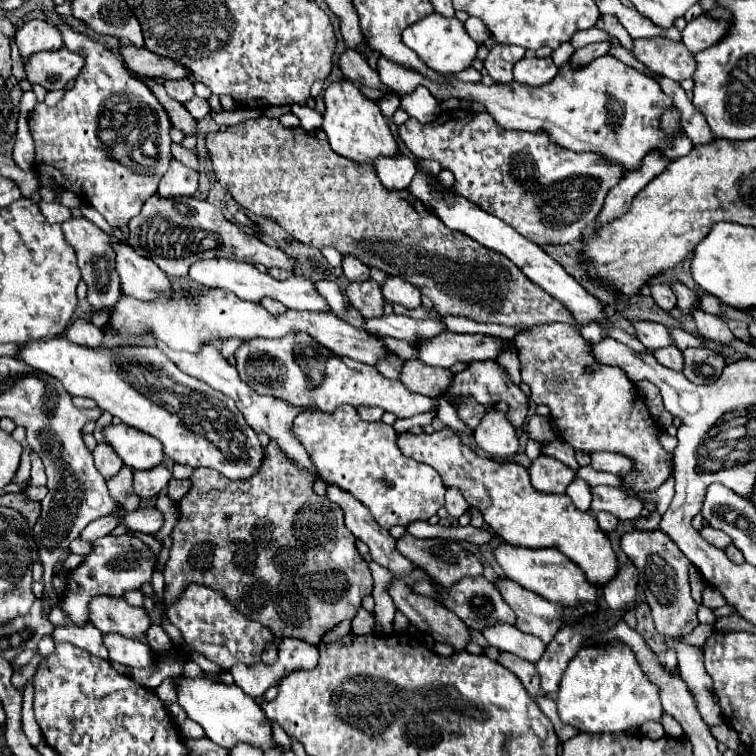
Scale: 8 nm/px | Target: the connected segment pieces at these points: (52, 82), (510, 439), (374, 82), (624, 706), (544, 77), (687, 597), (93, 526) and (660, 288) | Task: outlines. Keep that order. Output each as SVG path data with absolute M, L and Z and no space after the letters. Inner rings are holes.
M65 46L57 52L39 52L27 58L25 72L31 84L41 84L47 90L61 90L69 80L75 80L85 60L69 52Z
M485 404L485 416L475 428L475 442L489 454L509 458L519 450L515 426L505 412L499 412L495 404Z
M345 50L339 60L337 60L341 72L345 78L353 80L353 82L363 82L365 86L373 86L379 88L379 76L375 74L375 70L367 64L367 60L361 58L359 52L355 50Z
M621 642L605 648L583 646L575 654L561 678L557 710L565 724L589 734L637 730L649 720L657 722L663 714L659 688L641 670L635 652Z
M521 58L515 64L515 82L519 84L527 84L527 86L541 86L551 82L558 73L551 58ZM550 64L550 66L548 66Z
M633 530L623 534L621 548L639 570L639 586L645 592L645 600L651 608L651 616L657 632L663 636L691 634L691 630L699 624L697 620L699 606L691 598L691 588L689 588L691 562L687 562L687 558L681 554L675 542L671 542L671 538L661 530L653 530L653 532Z
M119 514L101 516L101 518L97 518L95 522L91 522L91 524L83 530L81 538L87 540L87 542L95 542L95 538L109 534L109 532L111 532L115 526L119 526L119 524L121 524L121 516L119 516Z
M653 284L651 286L651 298L655 300L655 304L659 308L663 308L665 312L669 312L671 308L675 308L675 294L669 288L669 284Z

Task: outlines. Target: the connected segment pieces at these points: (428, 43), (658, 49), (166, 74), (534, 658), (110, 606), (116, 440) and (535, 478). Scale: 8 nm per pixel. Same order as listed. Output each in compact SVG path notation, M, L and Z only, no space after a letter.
M437 12L403 30L403 44L409 46L431 70L439 74L457 74L469 68L477 54L477 42L465 32L463 24L457 18L445 18Z
M639 38L633 42L632 53L649 70L677 82L691 78L697 70L695 56L685 44L669 38Z
M123 46L119 52L121 52L127 68L139 76L163 78L163 80L181 80L181 78L189 76L189 70L185 66L181 66L179 62L157 56L145 48Z
M513 624L489 626L487 630L483 630L483 636L487 638L489 646L511 652L527 662L539 662L545 650L545 644L539 638L517 630Z
M93 598L91 600L91 624L103 634L117 632L127 638L143 640L151 620L143 608L129 606L119 598Z
M109 424L105 428L105 440L133 470L151 470L165 462L161 442L157 438L151 438L151 434L135 430L127 424Z
M537 456L529 468L531 484L535 490L545 494L563 494L565 488L573 482L575 472L551 456Z

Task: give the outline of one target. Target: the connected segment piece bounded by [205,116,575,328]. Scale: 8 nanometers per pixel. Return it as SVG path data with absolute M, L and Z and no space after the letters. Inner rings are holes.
M261 116L229 126L227 130L209 132L205 136L205 148L219 184L225 186L245 210L253 212L255 216L275 220L295 240L307 246L333 246L341 254L355 254L355 258L359 258L363 264L411 282L421 294L431 298L433 308L439 314L467 316L477 322L495 322L515 328L551 322L575 324L571 312L559 300L551 298L545 290L539 290L539 286L529 282L529 278L507 256L495 254L495 250L489 250L465 234L443 226L443 222L433 216L409 190L387 190L371 164L357 164L349 158L339 158L339 154L331 150L327 134L323 134L321 128L283 128L279 120Z

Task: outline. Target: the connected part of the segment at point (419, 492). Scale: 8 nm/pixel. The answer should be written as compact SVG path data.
M343 404L331 414L299 412L291 430L307 450L319 478L357 498L383 528L407 528L415 520L429 520L445 504L439 474L427 464L405 458L397 450L397 432L381 420L363 422L353 406Z

